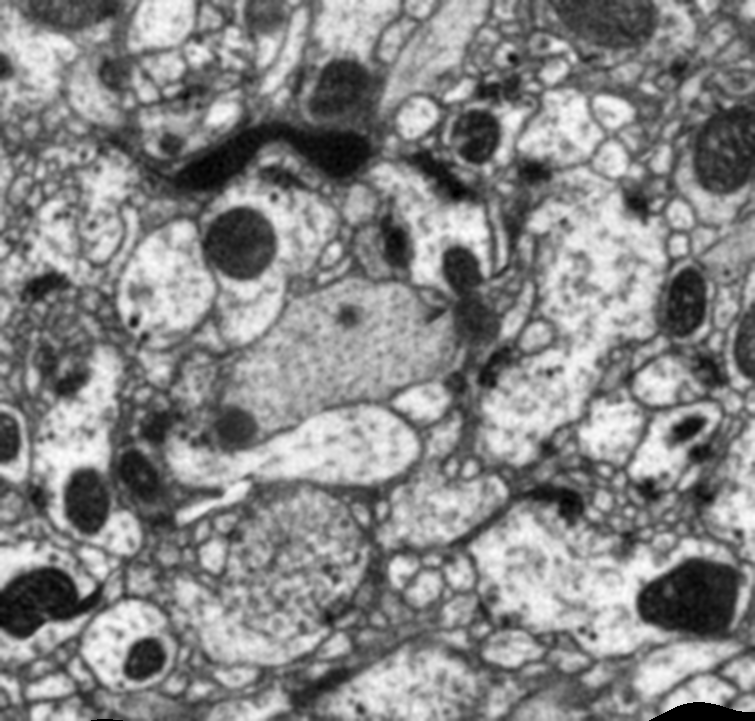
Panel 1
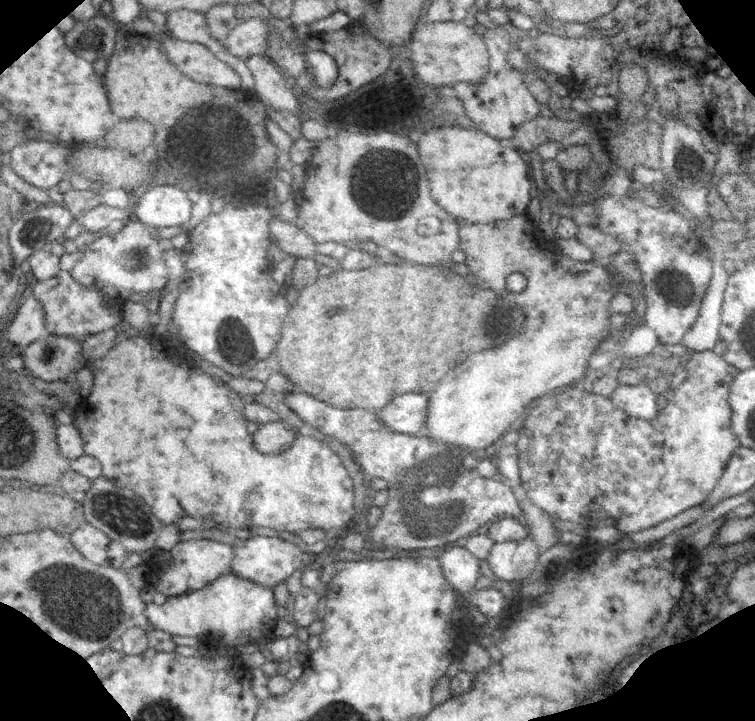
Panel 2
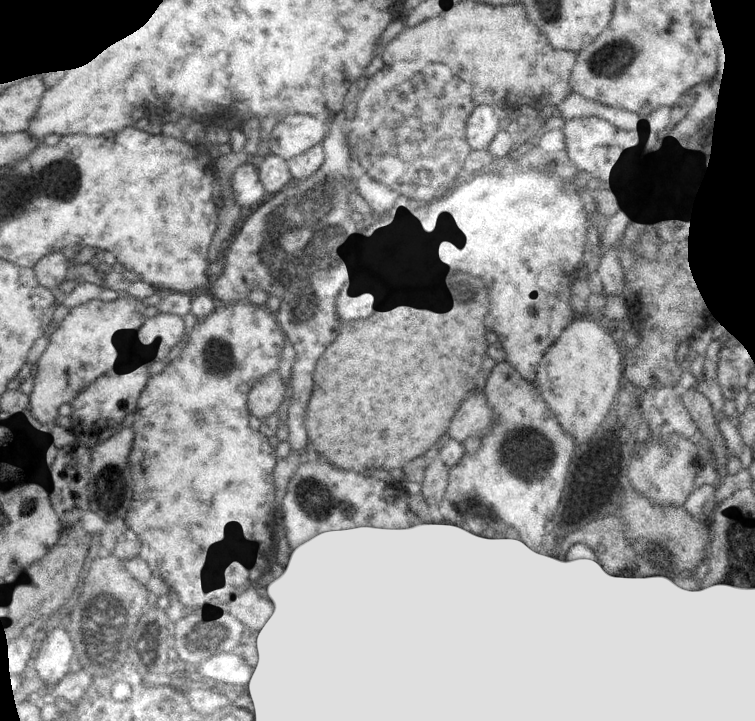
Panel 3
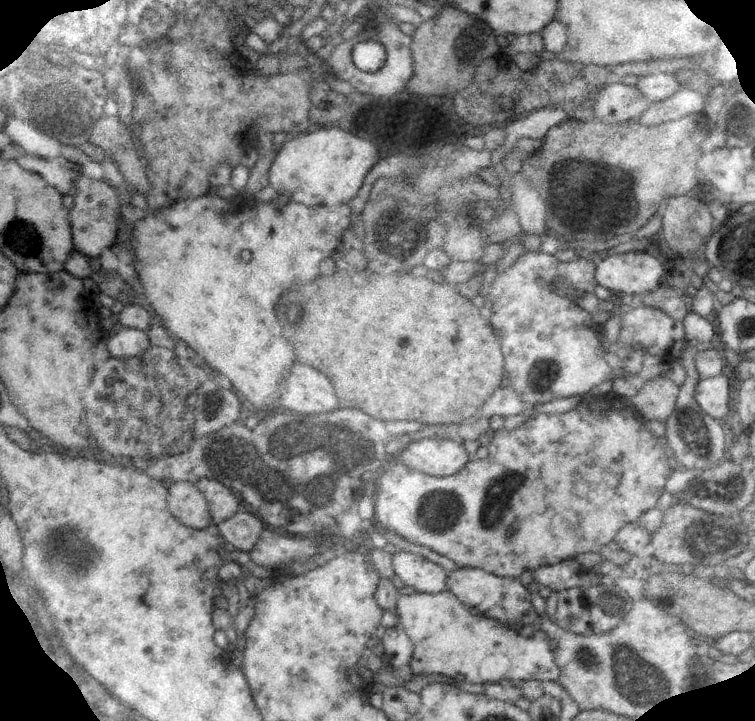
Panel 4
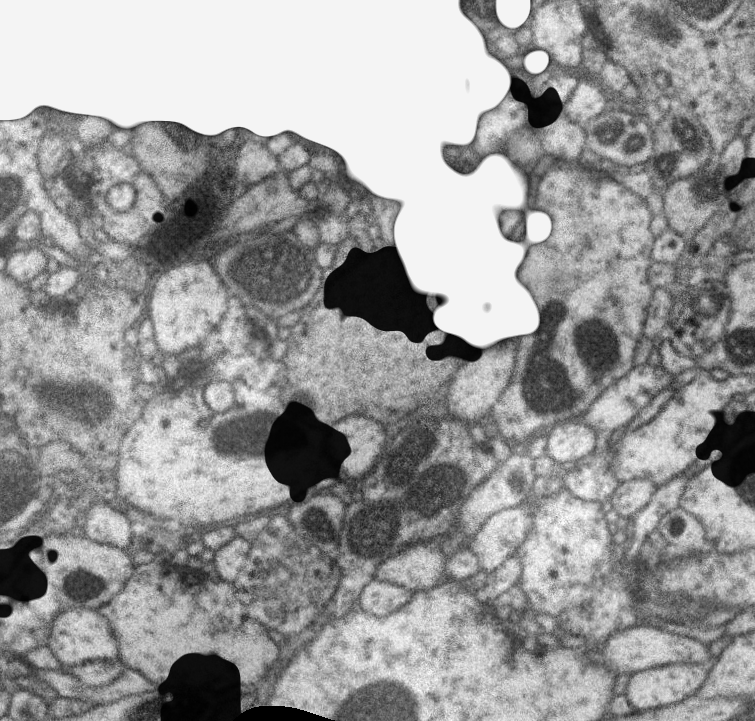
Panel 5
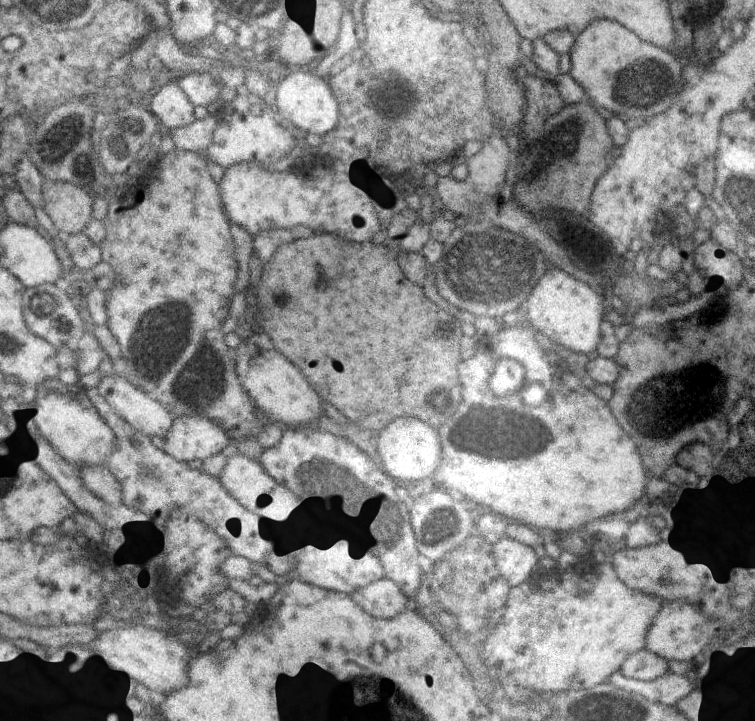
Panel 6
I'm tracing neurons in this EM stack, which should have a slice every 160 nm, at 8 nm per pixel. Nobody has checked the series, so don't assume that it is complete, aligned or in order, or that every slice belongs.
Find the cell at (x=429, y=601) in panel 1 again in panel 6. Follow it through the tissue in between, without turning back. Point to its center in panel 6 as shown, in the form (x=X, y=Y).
(x=381, y=599)

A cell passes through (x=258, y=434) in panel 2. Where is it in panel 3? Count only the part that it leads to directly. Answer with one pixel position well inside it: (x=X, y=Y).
(x=263, y=397)

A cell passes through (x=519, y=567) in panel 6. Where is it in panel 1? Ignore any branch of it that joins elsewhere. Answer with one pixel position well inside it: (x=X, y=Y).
(x=212, y=556)

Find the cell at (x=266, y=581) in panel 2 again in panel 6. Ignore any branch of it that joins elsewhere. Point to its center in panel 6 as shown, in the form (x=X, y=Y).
(x=192, y=438)

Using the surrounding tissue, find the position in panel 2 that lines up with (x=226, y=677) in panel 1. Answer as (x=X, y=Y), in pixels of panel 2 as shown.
(x=715, y=497)

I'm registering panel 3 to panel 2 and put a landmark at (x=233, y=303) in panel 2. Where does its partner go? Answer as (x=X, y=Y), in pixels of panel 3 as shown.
(x=344, y=511)

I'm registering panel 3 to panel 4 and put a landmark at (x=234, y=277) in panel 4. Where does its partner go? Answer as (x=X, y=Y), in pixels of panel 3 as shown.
(x=504, y=252)

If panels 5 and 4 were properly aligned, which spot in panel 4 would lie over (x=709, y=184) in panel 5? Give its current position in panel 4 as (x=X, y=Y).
(x=708, y=539)

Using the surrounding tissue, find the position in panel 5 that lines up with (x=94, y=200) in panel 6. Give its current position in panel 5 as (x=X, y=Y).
(x=660, y=200)

